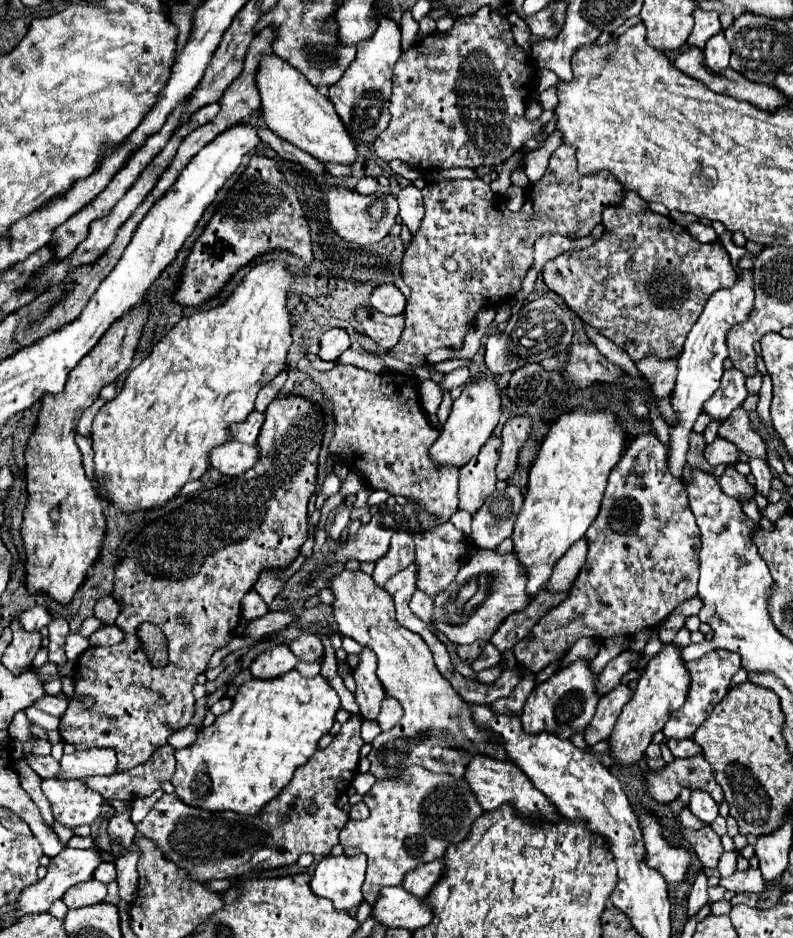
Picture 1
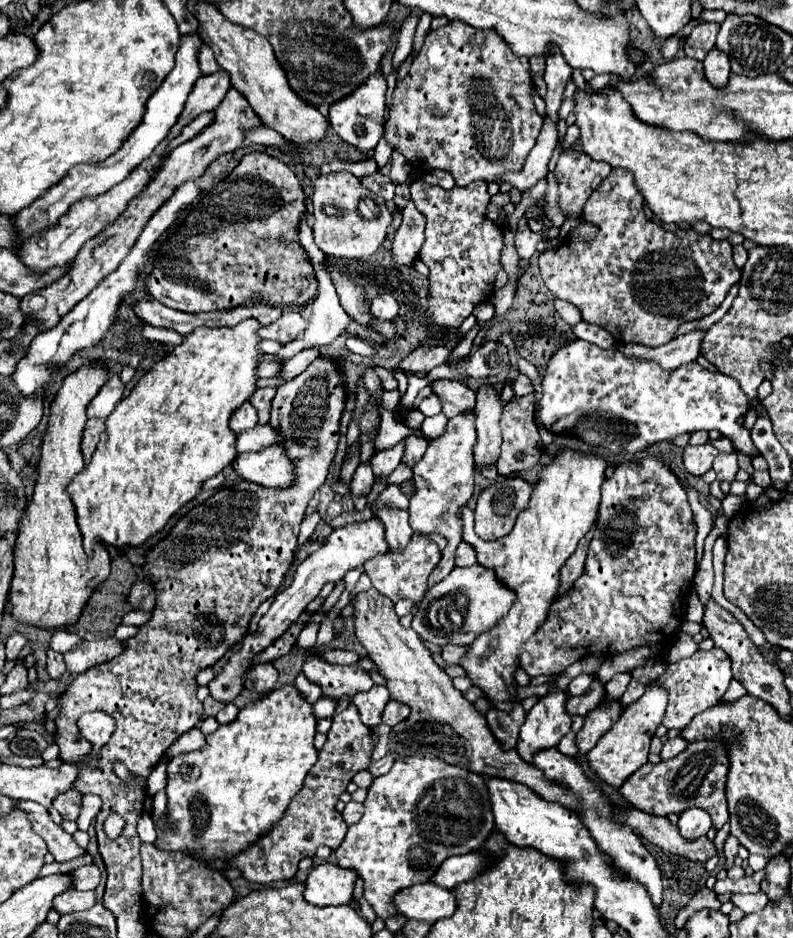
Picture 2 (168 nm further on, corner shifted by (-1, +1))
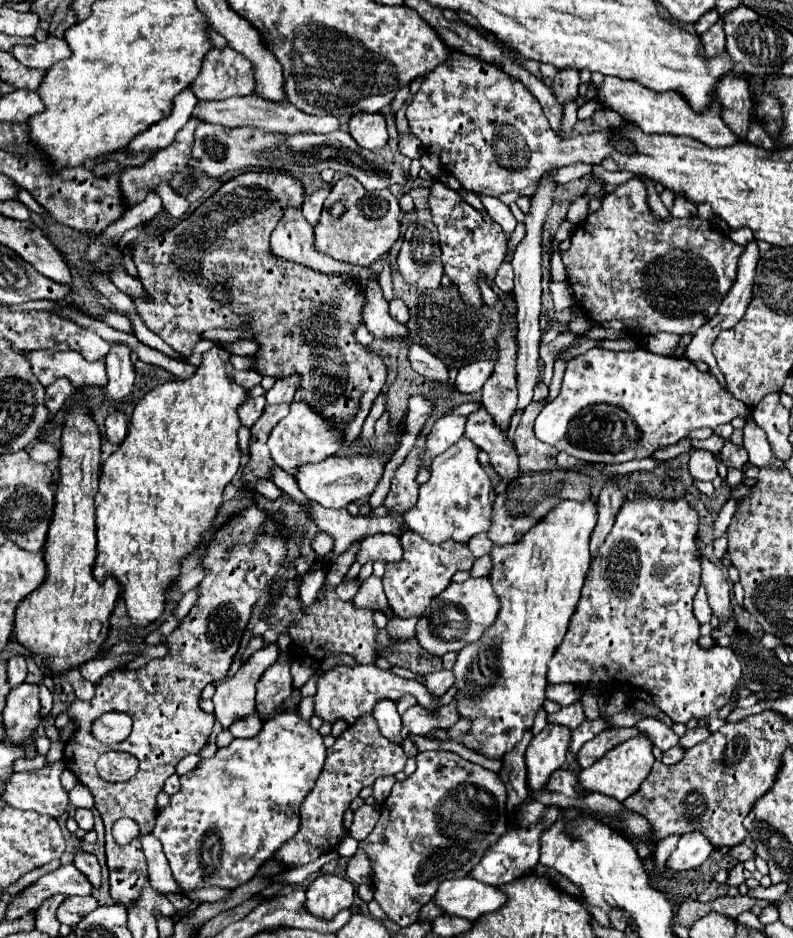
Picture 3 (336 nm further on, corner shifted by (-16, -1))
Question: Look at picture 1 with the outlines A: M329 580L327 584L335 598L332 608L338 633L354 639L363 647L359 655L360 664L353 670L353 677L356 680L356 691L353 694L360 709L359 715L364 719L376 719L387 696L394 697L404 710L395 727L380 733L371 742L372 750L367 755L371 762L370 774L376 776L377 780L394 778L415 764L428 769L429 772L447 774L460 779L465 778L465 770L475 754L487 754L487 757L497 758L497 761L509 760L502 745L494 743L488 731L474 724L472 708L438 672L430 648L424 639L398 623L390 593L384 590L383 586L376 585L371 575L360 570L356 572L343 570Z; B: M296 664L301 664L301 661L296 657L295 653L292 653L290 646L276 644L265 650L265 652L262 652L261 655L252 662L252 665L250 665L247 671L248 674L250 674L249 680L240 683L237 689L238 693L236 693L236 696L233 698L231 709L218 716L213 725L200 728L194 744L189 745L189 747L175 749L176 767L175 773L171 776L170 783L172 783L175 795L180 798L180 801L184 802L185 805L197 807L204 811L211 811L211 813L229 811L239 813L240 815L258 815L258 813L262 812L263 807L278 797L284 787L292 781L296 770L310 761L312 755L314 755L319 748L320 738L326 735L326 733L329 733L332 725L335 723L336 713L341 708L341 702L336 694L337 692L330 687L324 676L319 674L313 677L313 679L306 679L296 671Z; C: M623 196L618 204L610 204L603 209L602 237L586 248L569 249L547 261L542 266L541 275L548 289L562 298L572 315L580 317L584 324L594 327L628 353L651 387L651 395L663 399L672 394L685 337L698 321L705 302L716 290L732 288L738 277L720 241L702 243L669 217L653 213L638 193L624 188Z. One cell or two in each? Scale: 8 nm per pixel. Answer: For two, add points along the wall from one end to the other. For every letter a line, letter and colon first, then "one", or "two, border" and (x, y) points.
A: two, border (363, 648), (366, 646), (374, 654), (376, 659), (375, 673), (387, 695)
B: two, border (294, 669), (267, 680), (250, 677)
C: two, border (678, 357), (660, 359), (654, 355), (646, 355), (635, 362)

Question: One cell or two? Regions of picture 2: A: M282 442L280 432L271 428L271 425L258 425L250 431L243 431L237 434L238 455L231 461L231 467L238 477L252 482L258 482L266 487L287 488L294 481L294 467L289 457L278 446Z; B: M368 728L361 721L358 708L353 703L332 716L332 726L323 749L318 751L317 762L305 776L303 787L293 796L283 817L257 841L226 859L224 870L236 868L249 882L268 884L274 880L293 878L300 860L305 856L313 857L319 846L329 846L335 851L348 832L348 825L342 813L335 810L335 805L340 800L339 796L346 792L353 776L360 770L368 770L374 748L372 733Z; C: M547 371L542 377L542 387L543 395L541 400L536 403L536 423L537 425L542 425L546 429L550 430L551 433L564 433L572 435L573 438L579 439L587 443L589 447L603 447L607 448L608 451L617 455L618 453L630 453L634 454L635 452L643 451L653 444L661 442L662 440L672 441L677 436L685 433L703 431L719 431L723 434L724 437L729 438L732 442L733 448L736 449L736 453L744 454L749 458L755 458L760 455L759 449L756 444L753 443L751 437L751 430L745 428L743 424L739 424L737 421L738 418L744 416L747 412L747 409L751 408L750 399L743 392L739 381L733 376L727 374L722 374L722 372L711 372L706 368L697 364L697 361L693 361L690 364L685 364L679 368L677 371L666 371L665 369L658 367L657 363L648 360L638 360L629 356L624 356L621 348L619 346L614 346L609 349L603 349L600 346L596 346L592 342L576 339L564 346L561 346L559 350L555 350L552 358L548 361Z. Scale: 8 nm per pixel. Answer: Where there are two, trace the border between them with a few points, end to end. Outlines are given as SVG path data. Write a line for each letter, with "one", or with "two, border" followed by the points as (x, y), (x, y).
A: two, border (277, 445), (264, 445), (256, 450), (238, 453)
B: one
C: one

